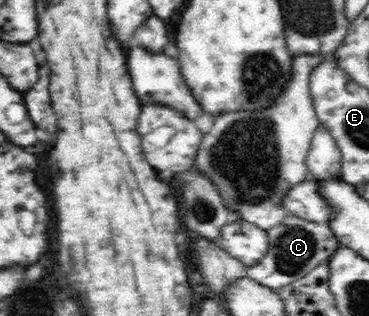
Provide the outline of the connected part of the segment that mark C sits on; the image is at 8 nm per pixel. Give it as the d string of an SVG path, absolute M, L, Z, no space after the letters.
M291 213L282 219L280 225L267 230L266 234L269 241L266 254L253 266L246 266L246 275L272 290L301 279L321 262L327 261L335 251L344 247L327 222L307 221Z

